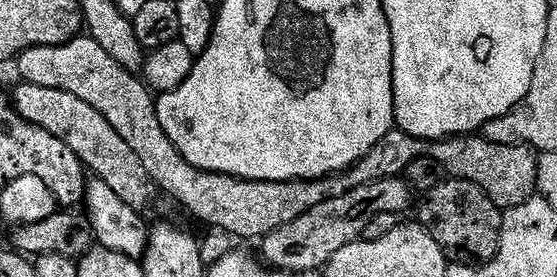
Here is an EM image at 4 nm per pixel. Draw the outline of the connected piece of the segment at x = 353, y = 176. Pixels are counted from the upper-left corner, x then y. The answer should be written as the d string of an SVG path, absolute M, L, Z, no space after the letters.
M80 35L74 37L69 43L61 43L53 47L26 49L24 53L19 54L18 65L19 73L23 76L20 78L26 84L53 87L57 91L69 91L69 95L77 95L77 99L89 103L89 107L93 107L93 111L100 113L113 127L113 131L117 131L117 135L121 135L121 139L129 143L137 159L141 159L145 171L149 171L149 179L153 179L156 190L160 194L168 193L185 212L192 213L197 220L204 221L207 225L216 225L217 228L224 229L225 232L232 233L235 237L256 237L256 239L267 237L273 231L285 227L285 223L293 223L293 219L301 219L305 211L313 211L313 207L321 207L321 203L329 203L329 199L343 197L357 187L365 187L369 183L386 177L403 177L409 163L413 163L413 159L422 157L437 159L437 163L441 163L441 167L445 167L452 178L468 181L481 187L481 191L485 191L485 195L493 199L497 208L504 211L517 207L536 196L539 187L539 157L536 150L529 145L498 145L488 141L482 135L453 136L438 141L422 141L421 138L402 131L387 133L385 139L377 143L377 147L370 149L356 165L351 166L345 172L336 173L333 177L320 177L318 181L246 181L233 175L210 173L193 167L193 163L189 163L185 155L177 151L177 147L173 147L173 139L165 135L165 127L161 127L161 119L157 119L156 98L152 90L132 70L121 67L121 63L117 63L117 59L113 59L113 55L109 55L109 51L105 51L105 47L101 47L101 43L97 43L89 35Z

